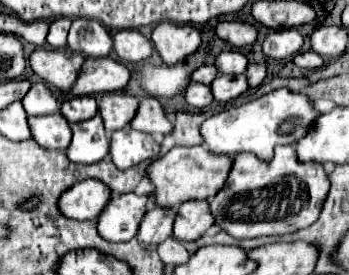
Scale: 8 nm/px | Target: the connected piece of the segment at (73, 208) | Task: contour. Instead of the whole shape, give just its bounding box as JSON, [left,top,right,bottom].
[59,181,111,219]

